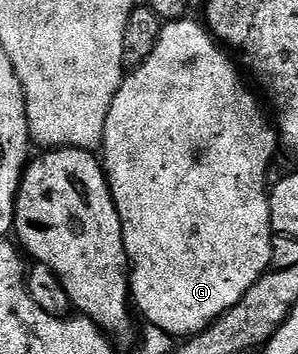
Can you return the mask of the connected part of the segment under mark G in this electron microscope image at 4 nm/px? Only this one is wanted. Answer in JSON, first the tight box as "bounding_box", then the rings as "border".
{"bounding_box":[102,21,278,336],"border":[[[169,21],[160,31],[154,52],[142,65],[135,67],[134,72],[125,77],[124,83],[114,96],[114,104],[110,104],[102,145],[104,173],[108,175],[108,187],[118,208],[118,216],[122,220],[122,236],[130,267],[131,301],[138,314],[140,309],[140,314],[148,326],[156,326],[162,332],[173,336],[179,334],[191,336],[205,330],[227,310],[234,308],[234,304],[238,304],[238,300],[242,300],[242,296],[246,296],[246,292],[254,288],[256,281],[268,273],[270,269],[268,246],[264,244],[256,246],[256,210],[263,211],[267,207],[268,194],[266,186],[264,190],[264,181],[268,178],[268,161],[275,156],[276,146],[278,147],[277,127],[270,121],[269,115],[268,118],[264,115],[259,100],[248,91],[247,84],[240,79],[241,71],[237,63],[225,53],[221,43],[212,37],[207,25],[199,21],[198,23],[188,21]]]}

